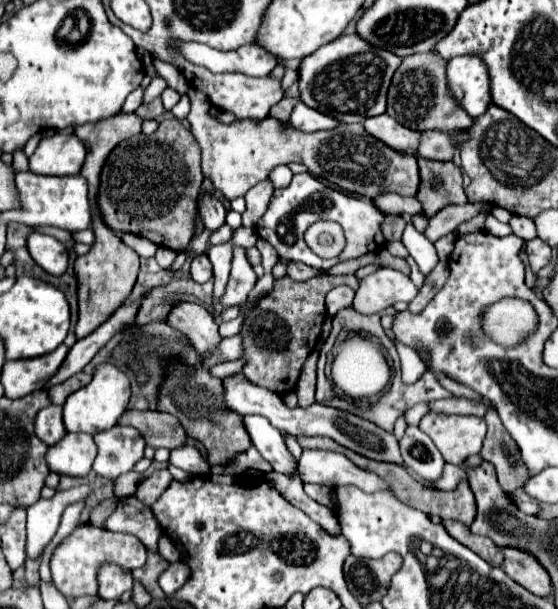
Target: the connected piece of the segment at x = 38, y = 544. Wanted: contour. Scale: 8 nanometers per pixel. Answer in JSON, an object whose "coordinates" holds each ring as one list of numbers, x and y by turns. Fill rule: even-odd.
{"coordinates":[[82,484,78,488,56,492,56,496,52,496,50,500,40,498,36,504,28,508,28,546,26,546,28,558,36,560,40,552,46,548,46,544,54,538,64,508,68,504,88,498,88,494,92,494,92,486]]}

